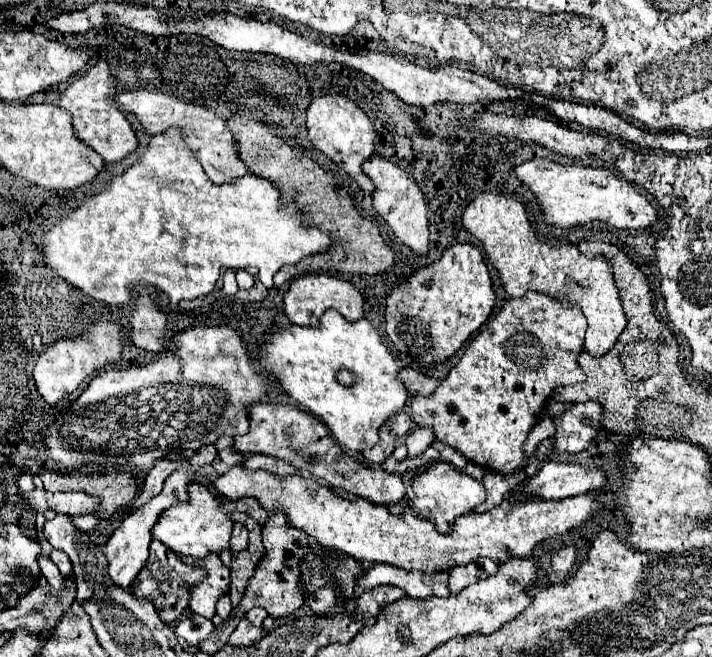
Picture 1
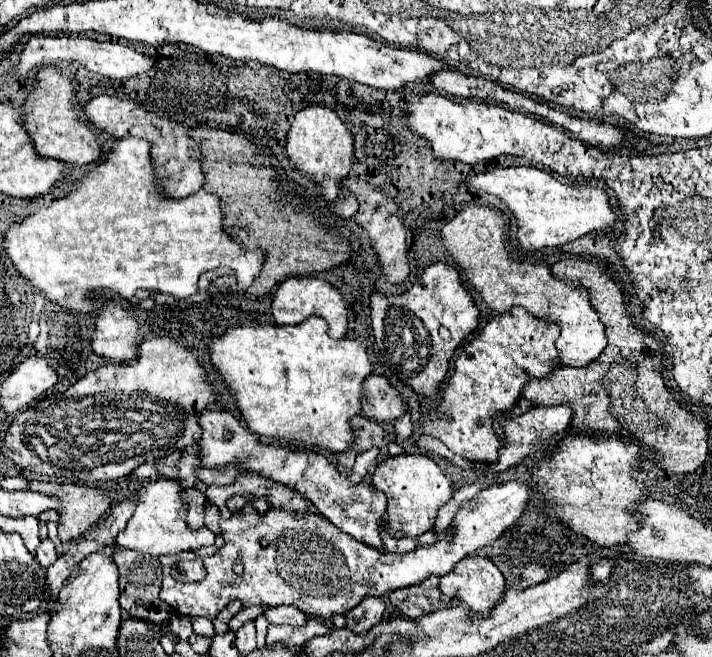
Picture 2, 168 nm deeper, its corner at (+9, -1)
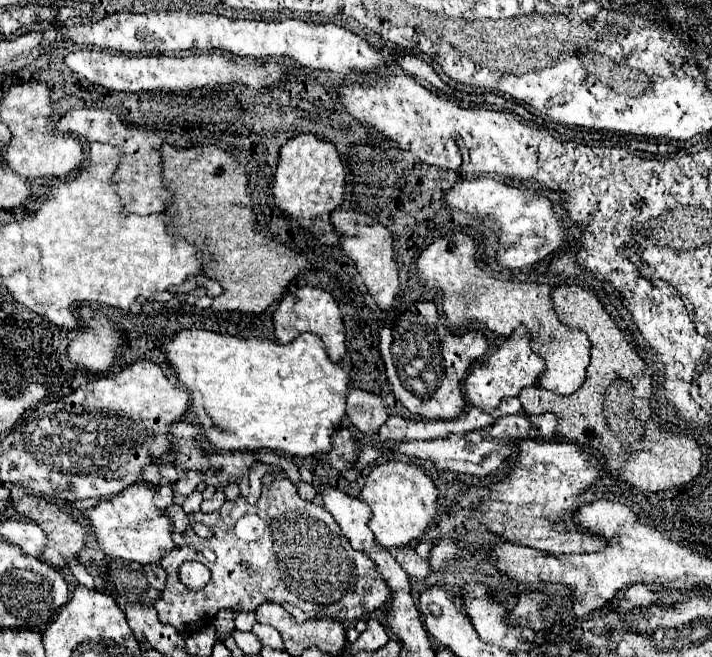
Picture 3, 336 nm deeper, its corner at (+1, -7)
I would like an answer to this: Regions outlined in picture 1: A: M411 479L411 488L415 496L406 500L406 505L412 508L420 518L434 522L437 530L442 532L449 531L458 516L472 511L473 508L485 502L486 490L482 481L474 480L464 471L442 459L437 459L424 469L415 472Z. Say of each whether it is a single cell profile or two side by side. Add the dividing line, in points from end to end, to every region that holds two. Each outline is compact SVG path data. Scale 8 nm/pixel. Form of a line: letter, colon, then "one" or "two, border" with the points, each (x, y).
A: one

